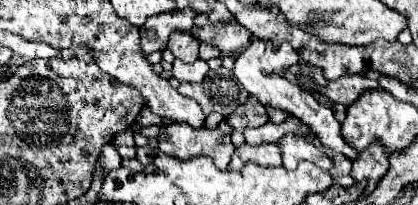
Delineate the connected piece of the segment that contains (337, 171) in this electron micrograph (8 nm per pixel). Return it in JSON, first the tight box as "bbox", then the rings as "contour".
{"bbox":[328,154,352,180],"contour":[[[336,154],[332,160],[334,160],[334,166],[332,166],[332,170],[330,170],[328,174],[330,174],[334,180],[338,180],[338,178],[342,178],[342,176],[346,176],[346,174],[350,172],[352,162],[346,160],[346,158],[342,158],[342,154]]]}

